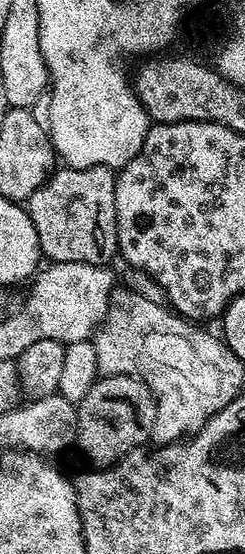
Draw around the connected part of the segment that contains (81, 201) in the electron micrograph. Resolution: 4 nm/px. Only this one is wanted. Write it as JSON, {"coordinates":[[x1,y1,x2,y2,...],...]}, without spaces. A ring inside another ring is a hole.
{"coordinates":[[106,166,55,169,50,179,28,200,30,219,36,228,38,249,51,263,79,262,93,266,113,263,118,254,116,232,115,171]]}

